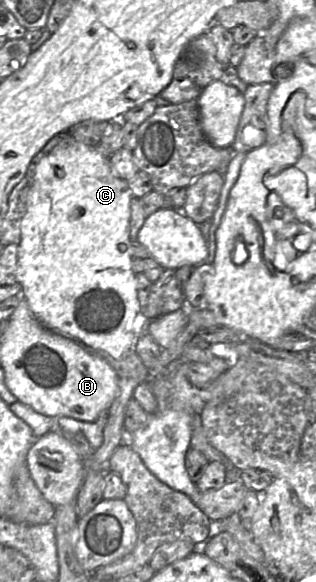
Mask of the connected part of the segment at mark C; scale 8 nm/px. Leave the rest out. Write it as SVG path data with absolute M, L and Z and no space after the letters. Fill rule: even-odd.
M74 141L66 146L57 146L49 154L42 157L36 164L31 188L26 203L26 212L21 221L21 237L17 245L17 281L33 315L51 332L75 340L92 352L106 352L116 360L126 358L135 352L138 338L134 333L134 322L142 312L137 295L137 282L132 269L132 247L130 243L131 200L133 194L129 184L118 177L110 165L110 157L106 157L96 147ZM74 209L82 209L83 214L78 219L71 219Z

